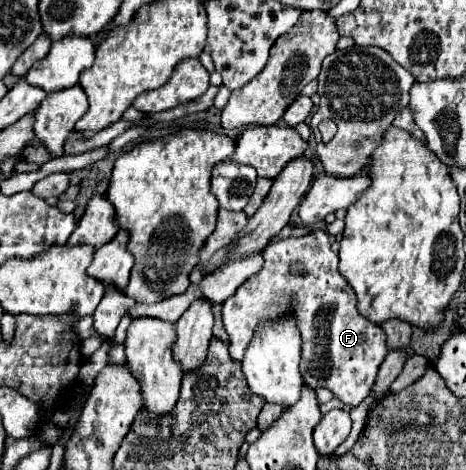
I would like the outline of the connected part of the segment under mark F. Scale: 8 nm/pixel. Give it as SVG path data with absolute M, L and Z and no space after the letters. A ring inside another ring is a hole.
M311 230L301 238L285 238L277 244L265 248L263 254L275 254L275 264L265 264L263 270L249 278L239 290L223 302L223 324L229 334L229 354L233 360L243 360L243 354L255 332L255 324L261 316L277 316L283 310L293 310L297 314L299 332L303 338L303 360L301 360L301 376L311 388L329 388L335 398L343 400L347 406L357 406L369 394L375 384L377 370L387 356L387 336L381 326L375 322L367 322L357 310L357 298L345 278L339 274L339 258L331 250L331 242L325 230Z

